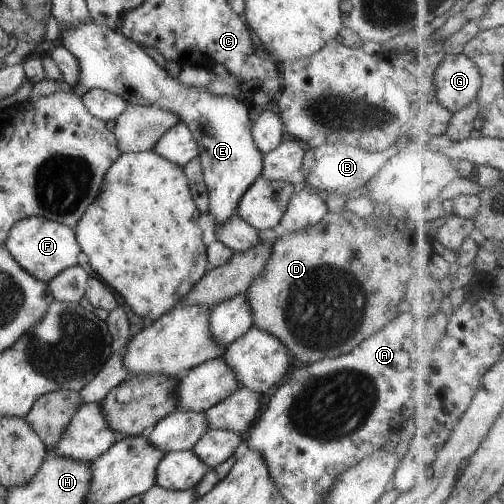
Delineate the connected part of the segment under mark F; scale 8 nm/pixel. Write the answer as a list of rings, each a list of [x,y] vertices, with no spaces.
[[[35,216],[15,222],[3,245],[26,272],[45,283],[64,269],[78,265],[78,256],[82,252],[75,229]]]

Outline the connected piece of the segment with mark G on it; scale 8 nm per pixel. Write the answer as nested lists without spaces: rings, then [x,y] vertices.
[[[466,54],[447,55],[437,73],[438,101],[442,106],[459,113],[477,104],[483,88],[483,72]]]

